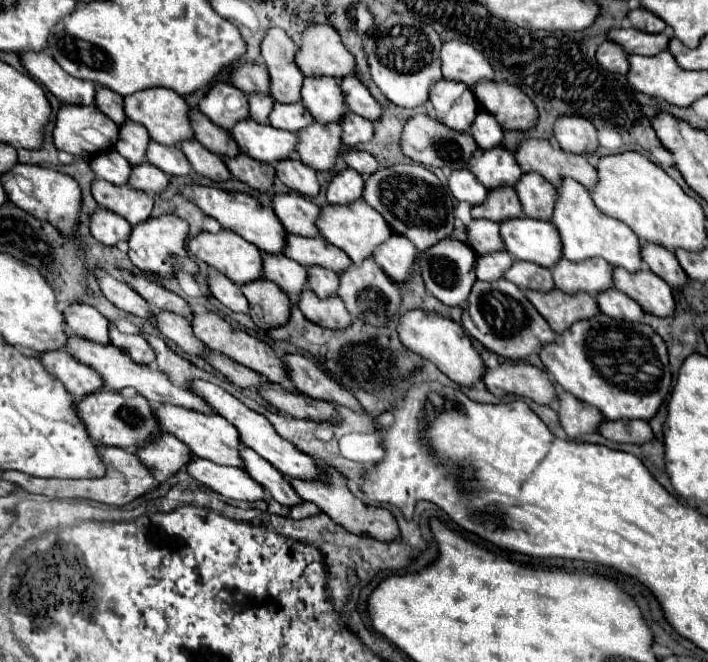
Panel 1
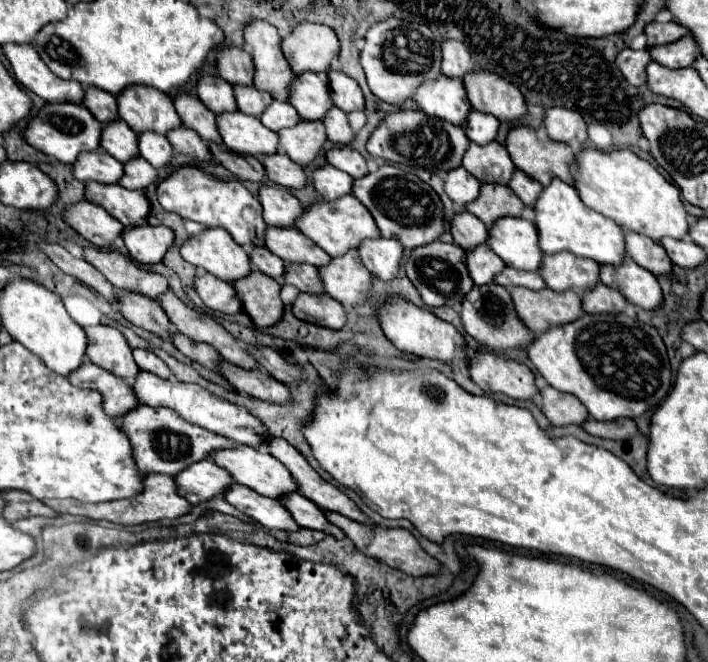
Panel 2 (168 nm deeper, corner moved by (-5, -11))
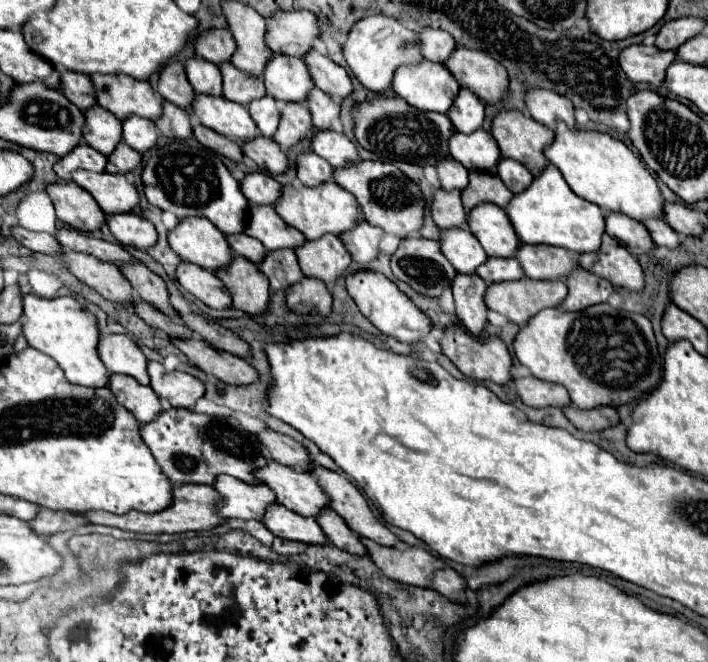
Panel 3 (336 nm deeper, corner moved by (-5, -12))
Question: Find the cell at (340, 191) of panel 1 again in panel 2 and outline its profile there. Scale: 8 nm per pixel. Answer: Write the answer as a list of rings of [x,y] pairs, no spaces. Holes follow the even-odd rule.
[[[332,165],[316,167],[314,175],[312,175],[314,189],[326,201],[334,201],[334,199],[338,199],[342,195],[352,193],[352,183],[354,183],[354,179],[348,173],[336,169]]]

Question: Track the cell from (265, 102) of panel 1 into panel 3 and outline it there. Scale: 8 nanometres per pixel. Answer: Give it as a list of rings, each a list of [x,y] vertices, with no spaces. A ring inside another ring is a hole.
[[[230,62],[220,64],[220,72],[224,74],[224,98],[226,100],[246,106],[252,100],[258,100],[266,94],[262,78],[250,76],[250,74],[238,70],[236,66],[232,66]]]

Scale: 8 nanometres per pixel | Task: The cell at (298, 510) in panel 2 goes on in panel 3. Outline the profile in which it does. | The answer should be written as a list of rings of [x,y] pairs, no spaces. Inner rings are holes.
[[[326,508],[324,512],[320,512],[320,516],[316,516],[316,522],[320,524],[320,528],[324,530],[324,534],[328,536],[328,542],[338,546],[340,550],[346,550],[350,554],[366,554],[364,544],[360,542],[358,534],[352,532],[346,522],[330,508]]]

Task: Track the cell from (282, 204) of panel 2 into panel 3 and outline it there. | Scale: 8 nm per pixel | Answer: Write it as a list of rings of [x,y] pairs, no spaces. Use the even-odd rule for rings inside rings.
[[[264,172],[246,174],[240,188],[250,206],[274,206],[282,196],[282,184]]]

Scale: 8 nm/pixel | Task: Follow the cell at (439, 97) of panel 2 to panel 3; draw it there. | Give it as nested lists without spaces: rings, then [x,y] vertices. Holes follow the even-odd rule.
[[[424,60],[416,66],[398,68],[392,90],[418,110],[448,114],[448,108],[452,108],[460,86],[448,68]]]

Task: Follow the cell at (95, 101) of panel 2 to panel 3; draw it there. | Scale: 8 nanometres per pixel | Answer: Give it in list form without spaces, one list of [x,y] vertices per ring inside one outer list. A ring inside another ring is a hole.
[[[76,72],[62,74],[62,94],[72,100],[80,110],[88,110],[96,106],[96,90],[92,88],[90,76],[80,76]]]

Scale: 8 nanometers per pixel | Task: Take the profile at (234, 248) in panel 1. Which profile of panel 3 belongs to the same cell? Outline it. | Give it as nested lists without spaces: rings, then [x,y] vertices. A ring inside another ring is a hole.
[[[184,218],[178,228],[170,230],[168,234],[170,248],[184,260],[184,262],[194,262],[196,266],[202,266],[206,270],[220,270],[226,268],[232,262],[232,248],[228,248],[226,236],[210,222],[204,218]]]

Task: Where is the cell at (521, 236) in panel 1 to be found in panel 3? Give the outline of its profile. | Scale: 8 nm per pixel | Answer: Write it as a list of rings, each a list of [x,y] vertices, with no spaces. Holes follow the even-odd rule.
[[[480,204],[470,210],[468,228],[492,258],[514,258],[516,248],[520,248],[508,214],[496,204]]]

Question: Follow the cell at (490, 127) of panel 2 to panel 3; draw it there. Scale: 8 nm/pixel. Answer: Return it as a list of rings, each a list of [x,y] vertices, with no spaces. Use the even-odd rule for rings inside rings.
[[[460,90],[458,98],[454,100],[454,106],[448,112],[448,118],[452,120],[454,128],[462,134],[472,134],[478,128],[482,128],[484,122],[484,104],[476,100],[476,96],[470,90]]]

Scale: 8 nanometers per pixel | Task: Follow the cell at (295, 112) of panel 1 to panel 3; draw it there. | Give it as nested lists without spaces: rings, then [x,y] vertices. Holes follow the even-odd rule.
[[[264,96],[260,100],[254,100],[252,104],[248,104],[248,112],[254,118],[254,122],[258,124],[258,130],[262,136],[272,138],[278,124],[280,124],[280,108],[278,102],[272,100],[272,96]]]

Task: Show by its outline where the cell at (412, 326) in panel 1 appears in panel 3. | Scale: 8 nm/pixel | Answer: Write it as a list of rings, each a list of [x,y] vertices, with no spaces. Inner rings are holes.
[[[362,270],[362,272],[350,274],[346,278],[346,288],[348,288],[350,296],[354,298],[354,302],[358,304],[360,312],[384,336],[392,336],[392,338],[396,338],[398,342],[404,342],[404,344],[416,344],[416,342],[420,342],[420,338],[424,338],[432,330],[432,320],[404,292],[400,292],[398,286],[392,280],[388,280],[380,272]]]

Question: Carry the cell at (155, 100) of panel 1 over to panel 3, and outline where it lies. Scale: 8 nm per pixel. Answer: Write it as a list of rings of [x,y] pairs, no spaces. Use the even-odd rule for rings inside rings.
[[[90,76],[96,86],[98,106],[110,110],[116,118],[126,120],[136,114],[140,118],[158,120],[162,116],[162,98],[148,82],[132,76]]]

